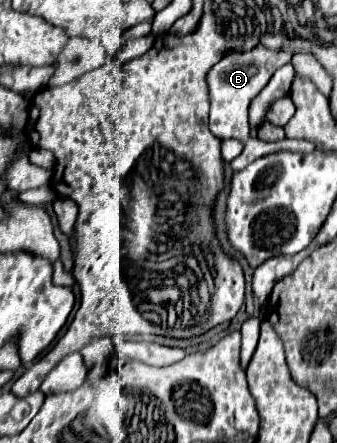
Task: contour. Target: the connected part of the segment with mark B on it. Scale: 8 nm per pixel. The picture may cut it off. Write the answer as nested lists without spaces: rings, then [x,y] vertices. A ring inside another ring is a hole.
[[[265,46],[253,48],[247,52],[229,52],[225,54],[207,74],[207,88],[211,98],[211,112],[209,112],[209,130],[219,140],[235,138],[235,140],[247,140],[249,136],[249,122],[247,122],[247,108],[249,102],[265,88],[273,72],[287,64],[291,60],[291,54],[287,52],[275,52]]]

